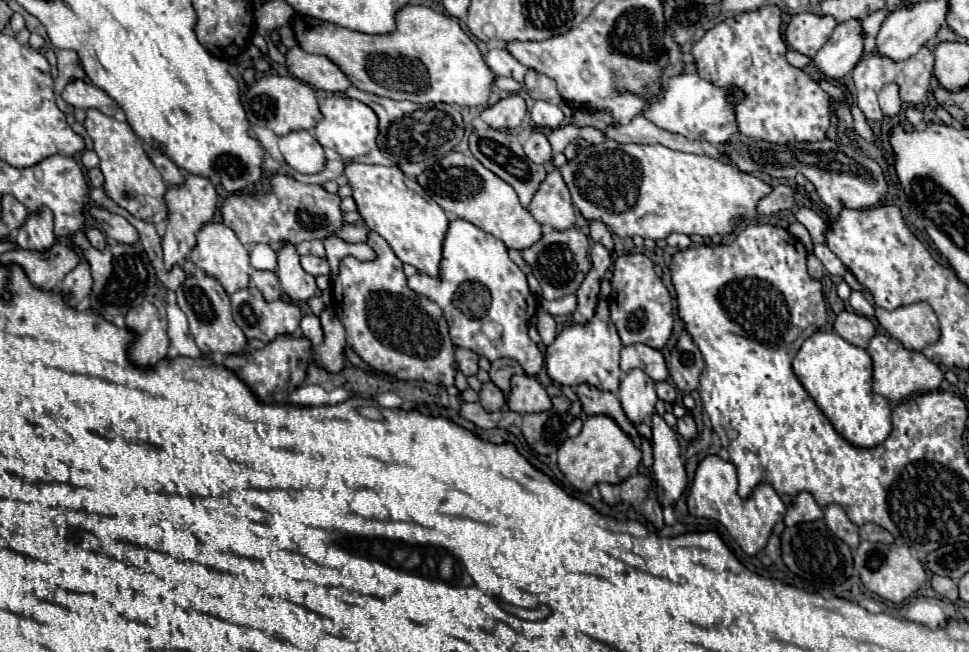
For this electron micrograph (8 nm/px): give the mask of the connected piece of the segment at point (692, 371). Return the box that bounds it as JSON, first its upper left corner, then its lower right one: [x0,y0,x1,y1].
[668,333,704,393]

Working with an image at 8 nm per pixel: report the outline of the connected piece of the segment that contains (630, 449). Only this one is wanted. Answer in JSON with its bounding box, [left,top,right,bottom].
[558,415,642,491]

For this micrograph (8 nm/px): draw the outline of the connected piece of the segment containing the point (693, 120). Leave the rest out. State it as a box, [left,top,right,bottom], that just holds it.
[642,73,738,145]

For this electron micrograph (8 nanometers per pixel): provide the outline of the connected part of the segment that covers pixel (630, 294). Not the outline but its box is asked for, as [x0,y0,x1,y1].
[608,253,674,349]

